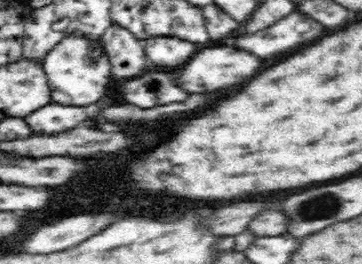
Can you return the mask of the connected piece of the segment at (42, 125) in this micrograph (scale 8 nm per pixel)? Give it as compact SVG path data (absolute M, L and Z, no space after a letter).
M51 102L35 112L31 112L25 122L33 132L39 134L55 134L63 130L75 128L79 122L91 118L97 114L97 106L63 106L57 102Z

